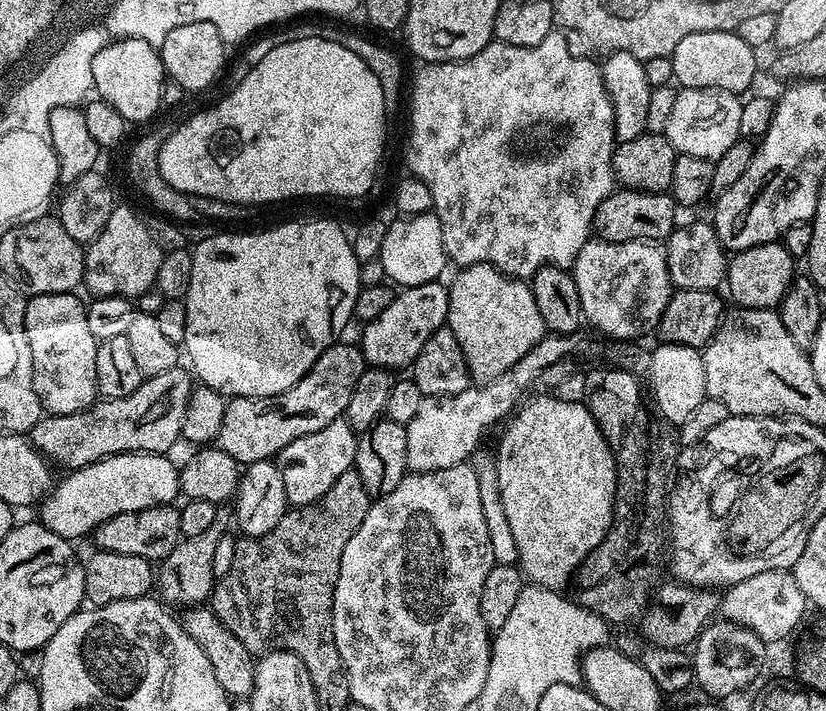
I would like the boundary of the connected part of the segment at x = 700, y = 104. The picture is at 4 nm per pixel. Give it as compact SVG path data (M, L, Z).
M680 88L671 111L670 120L663 135L675 146L681 156L694 154L694 158L717 160L734 146L736 140L741 139L738 121L742 119L742 100L737 93L718 90L717 88Z

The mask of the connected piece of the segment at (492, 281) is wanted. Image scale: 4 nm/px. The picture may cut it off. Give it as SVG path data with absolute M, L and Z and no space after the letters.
M470 264L459 269L448 290L446 327L458 338L471 379L487 382L498 378L518 358L525 356L546 334L538 302L534 302L531 287L491 268L488 264Z

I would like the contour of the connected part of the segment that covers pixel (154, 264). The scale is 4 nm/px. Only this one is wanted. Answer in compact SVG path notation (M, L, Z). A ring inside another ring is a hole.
M116 206L105 228L87 245L84 253L83 287L88 287L93 297L137 298L154 287L164 255L158 242L154 242L147 223L136 217L135 210Z

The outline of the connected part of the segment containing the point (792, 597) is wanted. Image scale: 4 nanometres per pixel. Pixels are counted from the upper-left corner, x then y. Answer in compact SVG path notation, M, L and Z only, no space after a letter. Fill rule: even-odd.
M784 568L763 571L731 585L721 599L720 612L723 619L735 624L744 624L765 642L786 639L799 626L804 610L808 608L807 600L797 584L795 575L791 571L786 571L788 570Z

